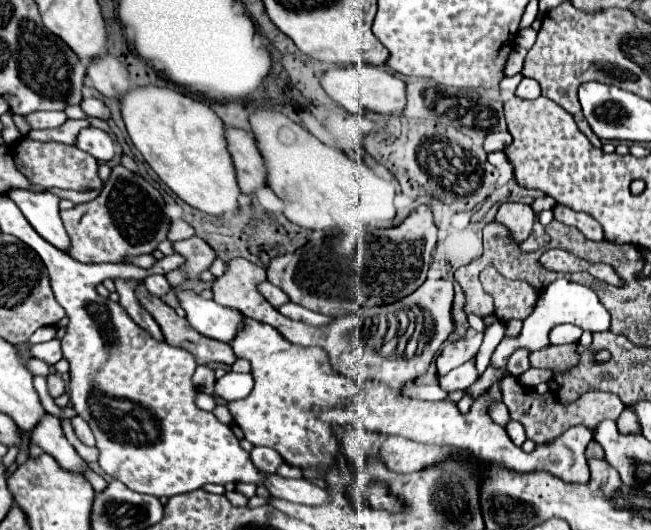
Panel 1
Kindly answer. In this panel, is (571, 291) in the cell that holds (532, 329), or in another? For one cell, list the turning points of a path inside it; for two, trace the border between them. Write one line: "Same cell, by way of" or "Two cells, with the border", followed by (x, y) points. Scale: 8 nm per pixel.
Same cell, by way of (551, 311)

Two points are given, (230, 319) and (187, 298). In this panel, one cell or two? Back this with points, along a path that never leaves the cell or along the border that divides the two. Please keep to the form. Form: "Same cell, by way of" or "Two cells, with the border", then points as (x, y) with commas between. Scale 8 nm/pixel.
Same cell, by way of (206, 311)

